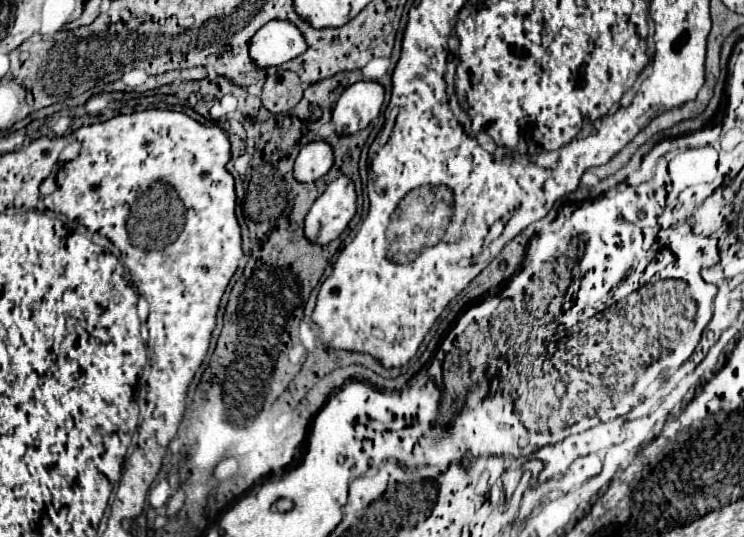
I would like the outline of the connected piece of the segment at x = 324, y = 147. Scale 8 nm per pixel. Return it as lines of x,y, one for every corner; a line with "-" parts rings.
323,140
309,142
307,146
301,148
295,160
295,178
307,184
327,174
331,166
333,166
333,148

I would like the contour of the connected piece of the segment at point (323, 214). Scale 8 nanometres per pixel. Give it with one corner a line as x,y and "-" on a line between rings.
339,176
315,200
307,218
305,234
313,244
329,244
339,238
357,210
355,184
349,176

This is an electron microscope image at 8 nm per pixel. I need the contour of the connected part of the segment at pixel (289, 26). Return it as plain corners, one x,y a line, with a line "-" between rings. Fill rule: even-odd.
289,20
267,22
251,40
251,58
259,68
281,66
303,54
307,42
303,32

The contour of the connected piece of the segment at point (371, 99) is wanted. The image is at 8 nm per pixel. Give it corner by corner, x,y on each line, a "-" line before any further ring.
355,82
351,84
335,104
333,124
337,134
355,134
369,126
379,116
385,100
385,88
379,82

